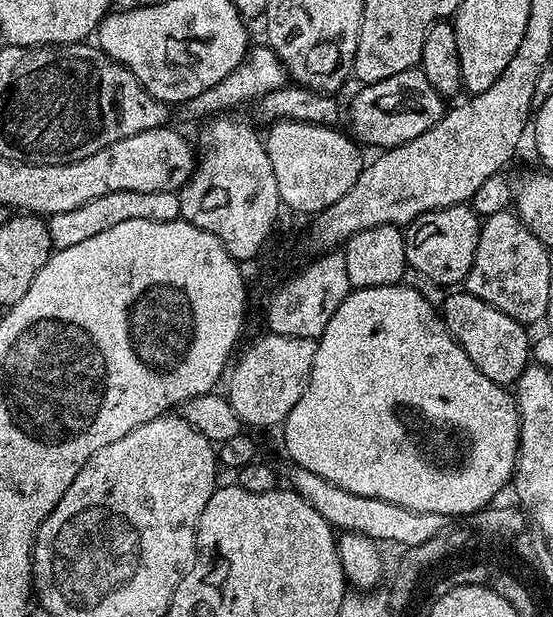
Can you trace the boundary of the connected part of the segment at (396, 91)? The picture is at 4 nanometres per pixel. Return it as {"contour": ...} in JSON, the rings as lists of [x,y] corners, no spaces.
{"contour":[[[418,68],[396,72],[396,76],[388,76],[388,80],[372,82],[363,85],[361,89],[362,91],[351,100],[350,106],[348,102],[348,122],[350,118],[349,133],[362,144],[367,142],[370,146],[378,146],[377,148],[408,144],[408,140],[416,140],[420,132],[428,132],[428,128],[439,122],[444,113],[444,105],[442,106],[444,96],[436,92],[432,84],[428,84],[428,76],[424,76]]]}

